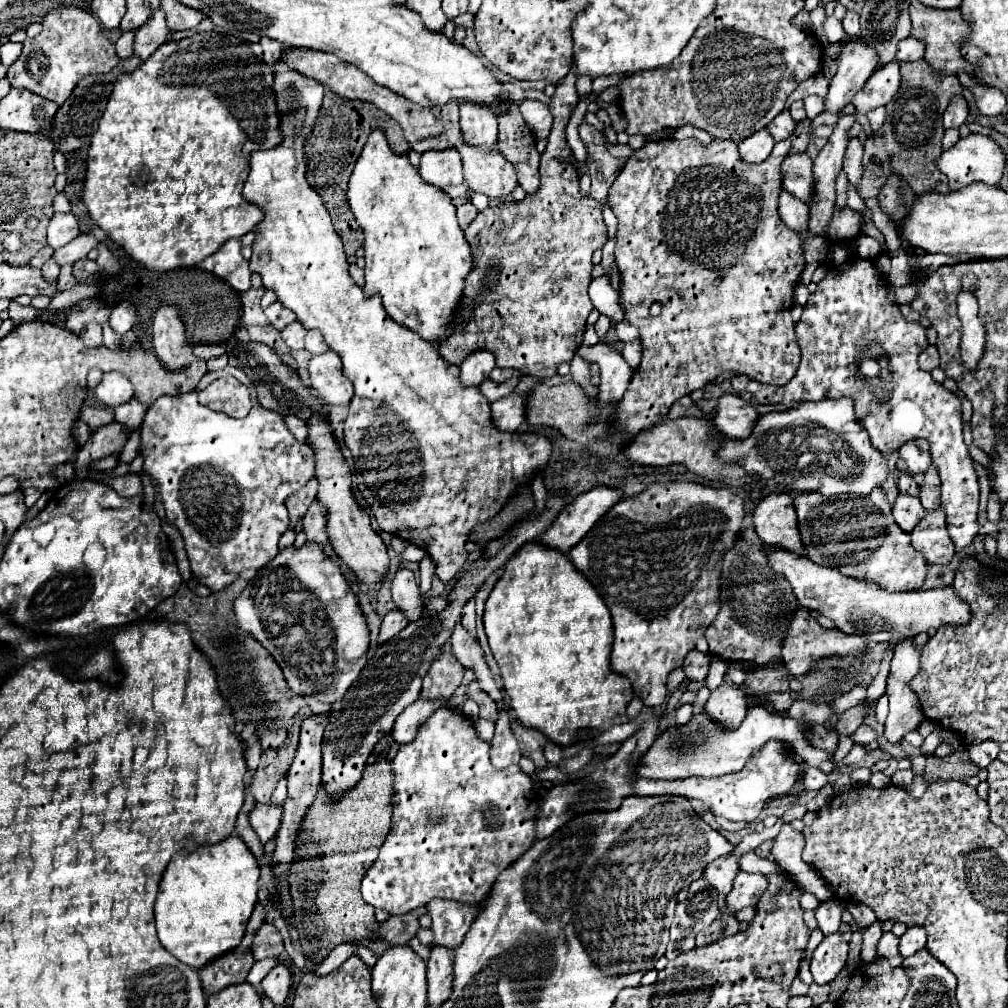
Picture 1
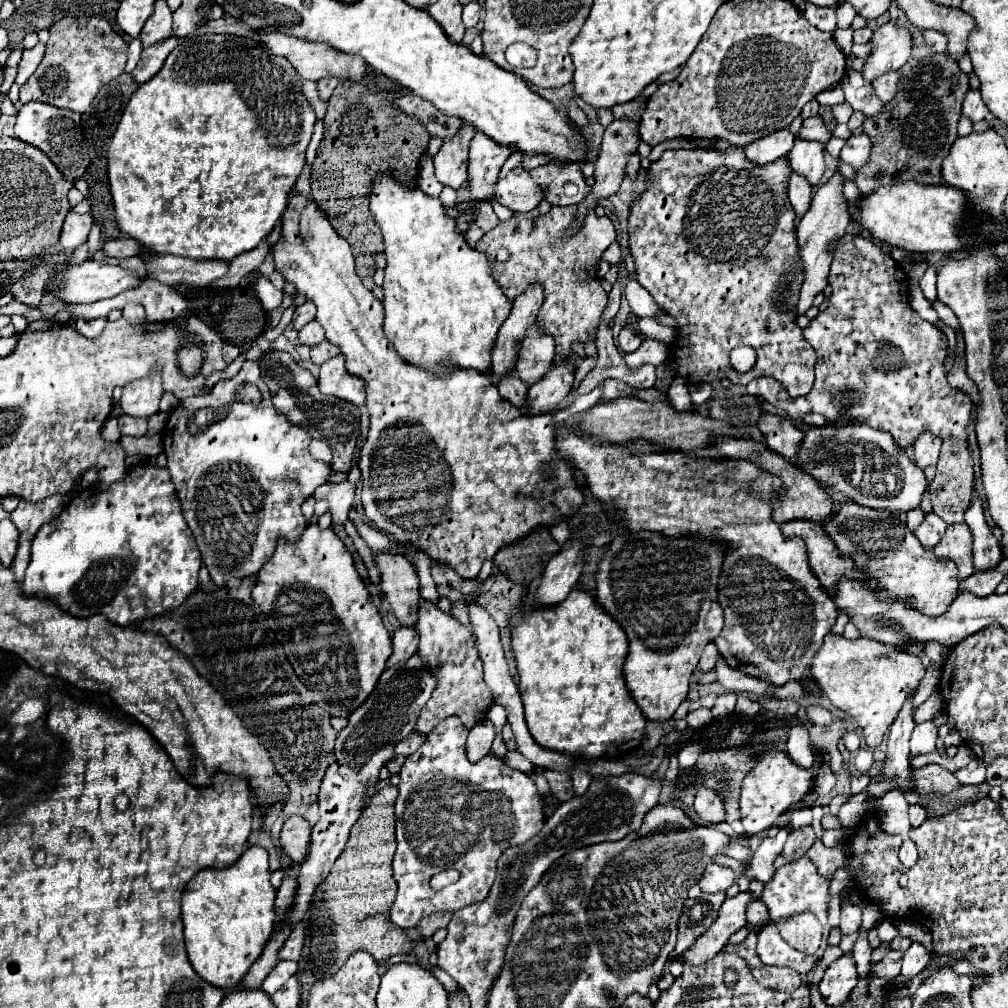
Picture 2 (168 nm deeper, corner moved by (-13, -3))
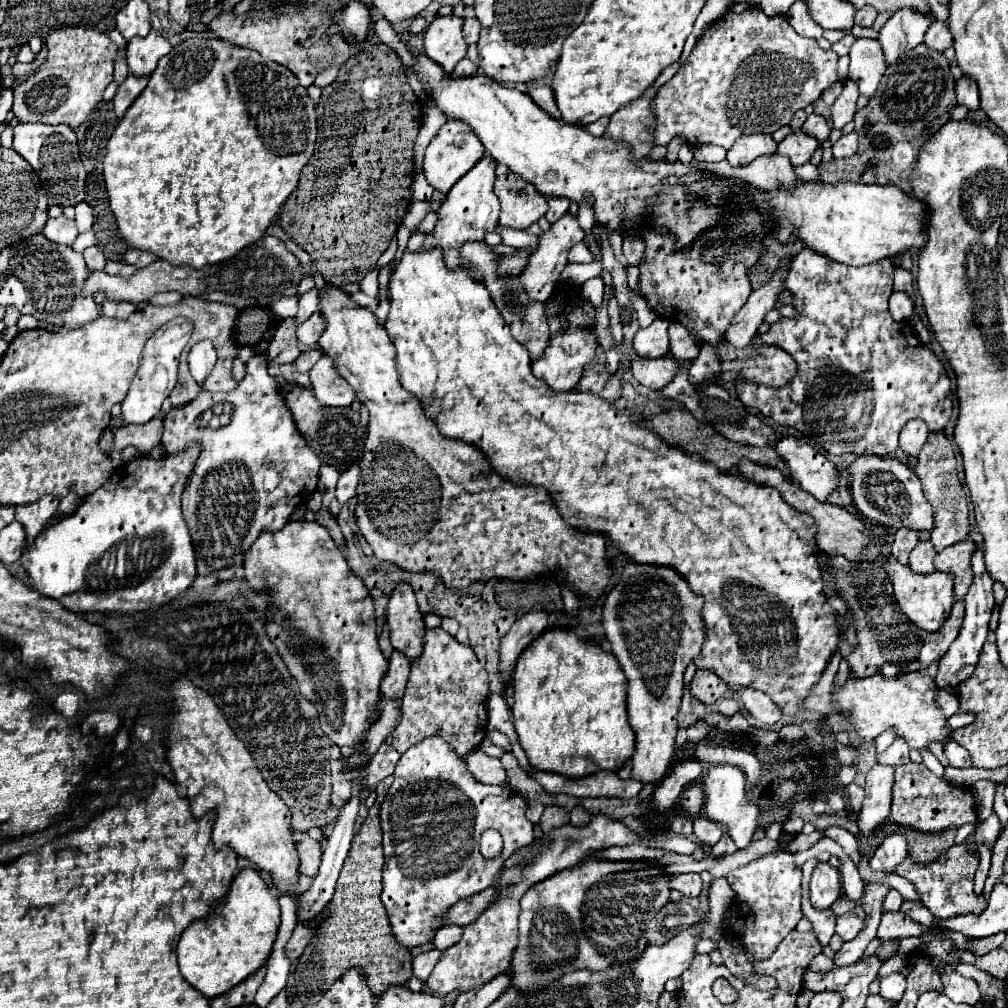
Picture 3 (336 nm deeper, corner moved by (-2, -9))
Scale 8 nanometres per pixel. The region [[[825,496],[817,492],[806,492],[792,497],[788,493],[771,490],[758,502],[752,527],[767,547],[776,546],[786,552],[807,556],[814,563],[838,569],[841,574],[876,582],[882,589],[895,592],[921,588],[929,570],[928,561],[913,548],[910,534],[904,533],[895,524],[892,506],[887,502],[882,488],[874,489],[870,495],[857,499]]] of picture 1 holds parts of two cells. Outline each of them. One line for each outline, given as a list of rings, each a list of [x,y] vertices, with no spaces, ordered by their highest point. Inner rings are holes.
[[[882,488],[857,499],[825,496],[806,492],[793,497],[807,558],[838,569],[841,574],[876,582],[891,592],[921,588],[929,570],[928,561],[913,548],[910,534],[895,524],[892,506]]]
[[[769,491],[769,494],[764,496],[755,508],[752,527],[765,546],[776,546],[786,552],[806,556],[805,545],[798,529],[798,517],[793,500],[794,498],[788,493]]]

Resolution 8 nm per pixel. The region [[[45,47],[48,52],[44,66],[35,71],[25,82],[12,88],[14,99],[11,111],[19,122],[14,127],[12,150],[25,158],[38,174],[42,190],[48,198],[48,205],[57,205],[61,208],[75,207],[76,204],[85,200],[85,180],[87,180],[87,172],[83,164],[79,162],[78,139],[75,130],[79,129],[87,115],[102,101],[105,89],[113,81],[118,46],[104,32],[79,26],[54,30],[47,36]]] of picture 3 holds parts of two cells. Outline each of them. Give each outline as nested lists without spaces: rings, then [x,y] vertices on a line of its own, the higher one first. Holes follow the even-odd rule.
[[[79,26],[54,30],[47,36],[45,47],[48,52],[44,66],[12,88],[11,111],[19,123],[65,124],[78,130],[113,81],[118,46],[104,32]]]
[[[19,123],[14,127],[15,150],[32,166],[42,185],[42,190],[48,198],[48,205],[61,208],[73,206],[85,200],[85,180],[87,172],[79,162],[79,148],[75,131],[70,126],[58,124],[55,126],[41,123]]]

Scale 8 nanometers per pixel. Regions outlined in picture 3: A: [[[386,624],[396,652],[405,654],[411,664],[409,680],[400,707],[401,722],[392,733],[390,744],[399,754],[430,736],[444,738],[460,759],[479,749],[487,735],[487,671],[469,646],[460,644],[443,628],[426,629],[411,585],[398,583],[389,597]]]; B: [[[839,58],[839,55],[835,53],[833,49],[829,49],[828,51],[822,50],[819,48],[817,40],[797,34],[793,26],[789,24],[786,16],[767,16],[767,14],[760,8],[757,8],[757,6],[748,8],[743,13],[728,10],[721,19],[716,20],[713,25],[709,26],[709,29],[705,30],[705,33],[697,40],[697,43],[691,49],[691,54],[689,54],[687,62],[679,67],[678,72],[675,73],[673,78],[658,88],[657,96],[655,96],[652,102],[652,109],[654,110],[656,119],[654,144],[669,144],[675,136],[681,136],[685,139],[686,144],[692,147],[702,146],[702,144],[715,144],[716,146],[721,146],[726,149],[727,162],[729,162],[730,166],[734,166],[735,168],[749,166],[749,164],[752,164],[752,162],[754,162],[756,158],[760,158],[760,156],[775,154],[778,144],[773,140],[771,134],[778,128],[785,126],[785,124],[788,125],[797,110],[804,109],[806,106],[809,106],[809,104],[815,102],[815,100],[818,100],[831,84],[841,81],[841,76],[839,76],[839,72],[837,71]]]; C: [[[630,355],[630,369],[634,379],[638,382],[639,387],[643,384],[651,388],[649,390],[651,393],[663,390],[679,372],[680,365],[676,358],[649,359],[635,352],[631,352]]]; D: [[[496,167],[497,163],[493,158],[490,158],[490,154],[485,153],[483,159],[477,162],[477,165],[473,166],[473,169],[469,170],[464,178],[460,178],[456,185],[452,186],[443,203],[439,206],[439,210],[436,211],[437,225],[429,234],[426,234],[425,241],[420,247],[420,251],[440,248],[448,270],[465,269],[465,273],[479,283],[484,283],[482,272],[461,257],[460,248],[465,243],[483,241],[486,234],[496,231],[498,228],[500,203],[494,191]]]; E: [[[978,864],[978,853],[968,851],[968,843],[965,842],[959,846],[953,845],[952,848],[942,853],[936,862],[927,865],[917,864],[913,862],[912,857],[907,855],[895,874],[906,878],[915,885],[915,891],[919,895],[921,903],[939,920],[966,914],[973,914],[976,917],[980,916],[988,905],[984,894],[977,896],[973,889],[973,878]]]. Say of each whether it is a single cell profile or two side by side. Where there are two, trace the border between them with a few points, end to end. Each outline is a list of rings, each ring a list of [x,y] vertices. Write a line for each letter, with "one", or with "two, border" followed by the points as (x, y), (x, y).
A: two, border (426, 629), (421, 639), (423, 642), (421, 652), (411, 664)
B: two, border (770, 135), (759, 132), (743, 133), (726, 149)
C: one
D: one
E: one

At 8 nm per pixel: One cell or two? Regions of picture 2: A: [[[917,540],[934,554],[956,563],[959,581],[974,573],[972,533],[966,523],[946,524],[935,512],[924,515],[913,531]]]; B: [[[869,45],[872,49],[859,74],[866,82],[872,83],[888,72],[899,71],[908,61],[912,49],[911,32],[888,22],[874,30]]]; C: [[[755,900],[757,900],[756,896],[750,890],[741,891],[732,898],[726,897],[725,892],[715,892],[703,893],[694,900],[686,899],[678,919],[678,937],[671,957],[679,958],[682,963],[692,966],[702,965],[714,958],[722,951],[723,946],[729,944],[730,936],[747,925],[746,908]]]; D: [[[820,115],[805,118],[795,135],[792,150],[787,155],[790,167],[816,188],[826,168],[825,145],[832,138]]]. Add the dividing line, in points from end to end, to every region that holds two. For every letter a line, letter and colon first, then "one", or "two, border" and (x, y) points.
A: two, border (949, 524), (941, 537), (932, 548)
B: one
C: two, border (726, 897), (717, 910), (716, 918), (692, 945), (683, 952), (674, 952)
D: two, border (795, 139), (816, 140), (824, 145)

